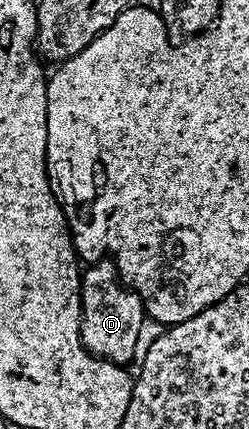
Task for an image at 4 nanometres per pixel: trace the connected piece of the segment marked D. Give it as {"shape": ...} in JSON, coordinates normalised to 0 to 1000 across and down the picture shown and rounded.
{"shape":[[[438,601],[382,606],[333,632],[321,704],[329,706],[321,751],[329,804],[373,830],[398,830],[410,839],[446,839],[454,848],[494,853],[518,851],[546,825],[546,779],[562,779],[578,720],[554,683],[494,662],[454,606]]]}

